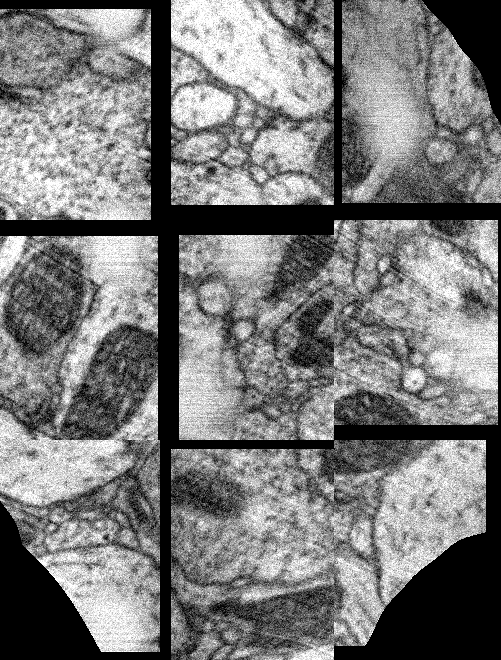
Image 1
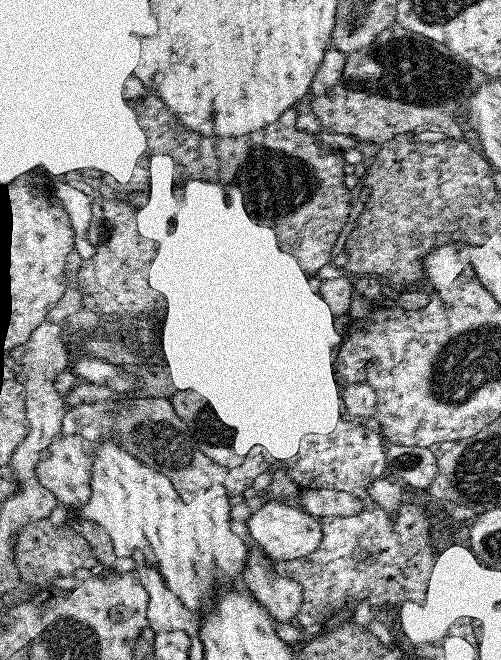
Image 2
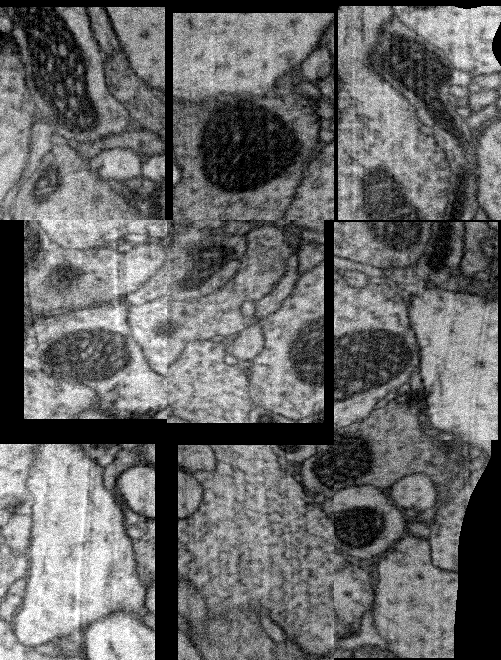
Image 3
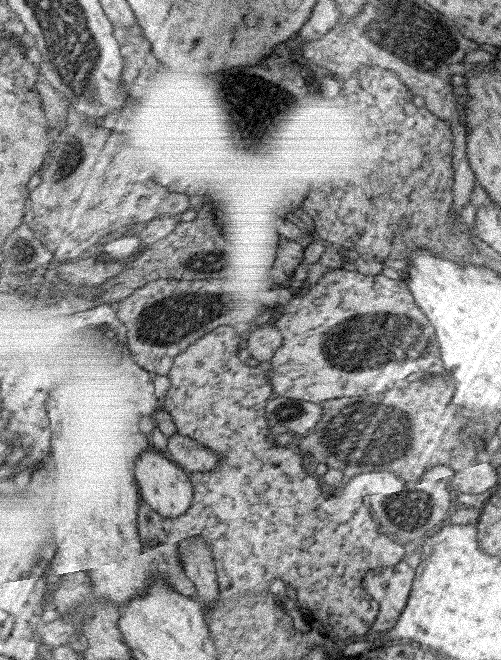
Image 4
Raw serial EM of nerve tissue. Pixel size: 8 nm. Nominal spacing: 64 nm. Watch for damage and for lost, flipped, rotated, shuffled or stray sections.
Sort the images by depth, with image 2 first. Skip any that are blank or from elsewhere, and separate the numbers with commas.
2, 4, 1, 3

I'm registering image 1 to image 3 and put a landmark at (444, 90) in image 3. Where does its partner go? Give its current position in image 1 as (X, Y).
(246, 628)

